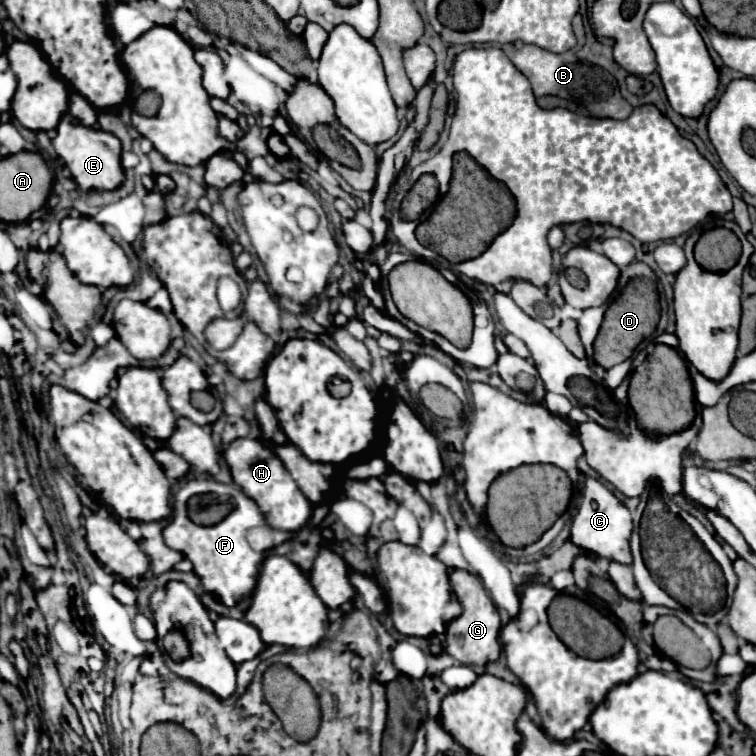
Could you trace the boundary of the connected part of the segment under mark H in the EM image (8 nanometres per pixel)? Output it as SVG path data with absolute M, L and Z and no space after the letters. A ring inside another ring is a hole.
M236 438L226 450L224 450L224 460L230 468L230 474L234 482L242 488L246 496L250 496L260 512L264 514L266 522L272 528L286 530L286 532L300 532L310 516L312 516L312 502L304 498L296 482L292 482L292 476L280 462L280 458L258 438Z

